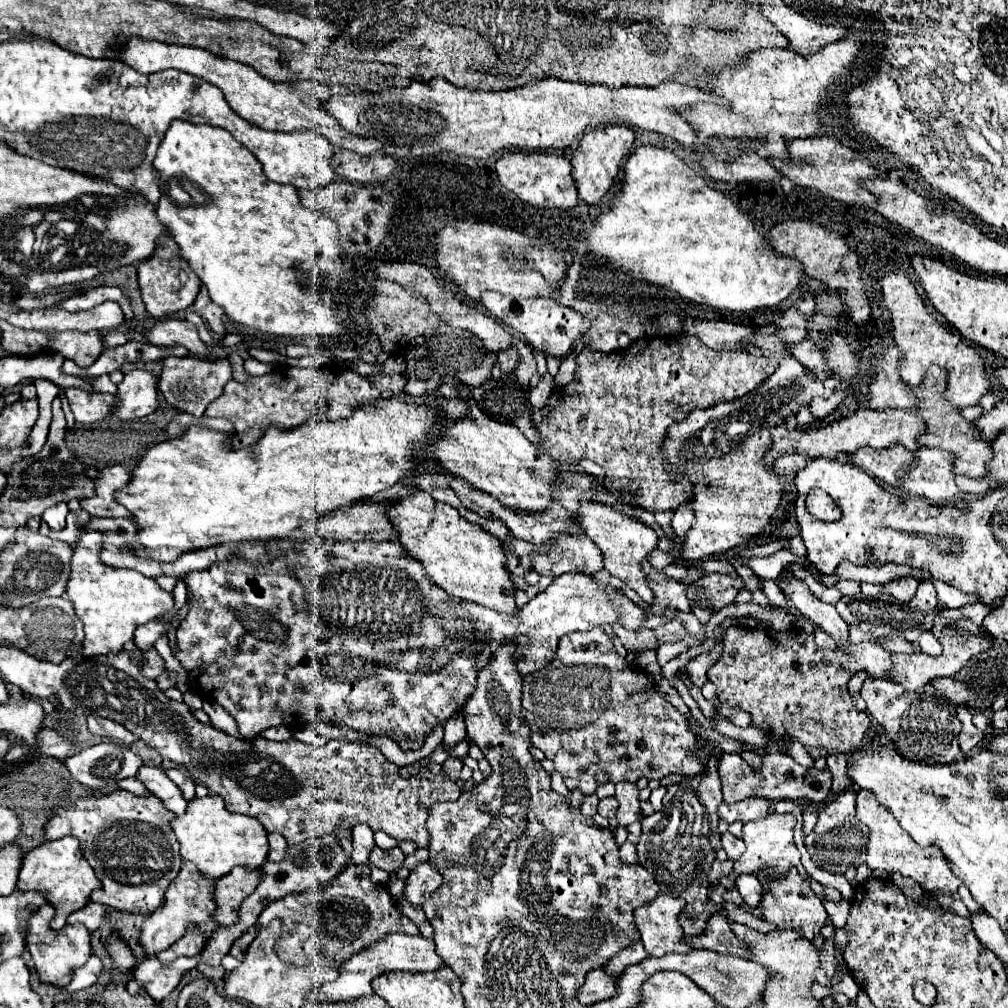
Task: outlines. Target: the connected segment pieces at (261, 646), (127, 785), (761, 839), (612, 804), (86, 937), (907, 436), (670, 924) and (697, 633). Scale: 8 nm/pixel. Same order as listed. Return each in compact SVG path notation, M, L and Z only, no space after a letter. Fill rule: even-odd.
M326 540L326 542L306 542L302 548L292 550L292 552L288 552L288 554L282 556L282 558L276 558L276 560L266 562L266 564L256 564L256 566L252 566L252 564L248 564L248 562L242 562L242 558L232 556L232 558L226 560L226 562L212 564L208 570L188 574L188 576L184 578L184 582L186 582L186 588L192 592L194 600L192 600L192 606L190 606L190 612L188 612L186 620L180 622L178 632L176 632L176 640L178 640L178 654L176 654L176 658L178 658L178 660L182 662L182 666L186 668L188 678L190 678L192 686L196 688L196 692L198 692L202 698L212 698L214 702L222 704L222 706L224 706L224 708L234 716L234 720L236 720L236 724L238 724L240 734L242 734L244 740L254 740L254 738L258 736L258 732L262 732L264 728L270 728L270 726L278 726L278 724L286 724L286 726L293 728L293 725L288 725L289 716L294 718L298 724L326 722L326 724L348 726L348 728L354 728L354 730L364 732L364 734L382 734L382 736L388 736L388 738L392 738L394 742L398 742L398 746L400 746L402 750L414 750L414 748L420 748L420 746L424 744L426 736L432 732L432 728L434 728L436 722L440 722L440 720L444 720L444 718L452 718L454 714L458 714L458 710L464 706L464 702L468 702L468 694L472 694L472 690L476 690L476 678L478 678L478 672L480 672L480 670L476 668L476 658L478 658L478 654L480 654L484 648L488 648L490 654L494 654L494 652L504 644L504 640L510 640L510 642L516 646L516 650L518 650L516 666L518 666L520 674L526 676L526 674L530 674L530 672L536 672L536 670L542 670L544 666L548 666L548 662L550 662L550 660L554 658L554 654L556 654L556 646L558 646L560 636L564 636L564 634L568 634L568 632L574 632L574 630L584 632L584 630L588 630L588 628L592 628L592 626L614 624L614 622L622 624L622 626L628 628L628 630L638 630L638 628L640 628L640 622L642 622L642 616L644 616L644 610L638 608L638 606L636 606L630 598L626 598L620 590L616 590L616 588L612 588L612 586L602 586L602 584L598 584L592 576L586 576L586 574L562 574L562 576L558 576L558 578L556 578L556 580L554 580L554 582L552 582L544 592L540 592L540 594L534 596L526 606L522 606L520 612L518 612L518 616L498 614L498 612L494 612L494 610L490 610L490 608L482 608L482 606L478 606L478 604L474 604L474 602L464 602L462 598L452 598L448 592L440 590L440 586L436 586L436 584L434 584L426 574L424 574L424 566L420 566L420 562L416 562L416 560L414 560L406 550L404 550L404 546L400 546L400 542L392 542L392 540L386 540L386 542L368 542L368 540L364 540L364 542L352 542L352 540L348 540L348 542L332 542L332 540Z
M126 778L126 780L118 782L118 786L124 788L124 790L128 790L128 792L132 792L132 794L138 794L138 796L146 796L146 794L150 794L150 792L136 780L136 778Z
M768 814L766 818L760 818L760 820L752 820L752 822L746 822L744 824L744 844L746 844L746 852L734 862L734 870L732 874L724 876L720 880L720 884L724 888L732 888L734 886L734 880L740 876L740 874L758 874L760 870L770 870L770 872L776 872L780 876L788 874L790 868L798 868L798 872L808 878L802 862L800 862L800 852L794 844L794 838L792 838L792 832L794 832L794 826L796 826L796 818L792 814Z
M604 798L598 804L598 814L604 816L604 818L614 818L616 816L616 808L618 808L616 798Z
M44 904L28 922L28 952L32 956L32 962L40 974L42 982L50 982L58 988L66 988L72 980L72 974L84 966L92 952L90 944L90 932L80 924L66 924L62 930L52 930L50 920L54 918L56 910L52 904Z
M888 408L888 410L856 410L848 418L842 418L840 422L828 424L818 430L786 430L786 424L780 424L772 430L772 450L768 454L768 462L772 464L780 454L806 454L810 458L824 456L834 458L838 452L856 452L858 448L870 446L874 450L888 448L892 444L900 444L908 448L910 452L916 452L920 448L918 438L924 434L924 418L918 414L912 414L912 410L900 410L900 408Z
M658 894L652 904L646 904L634 912L642 944L650 956L664 956L668 952L688 954L692 950L688 944L684 944L684 934L678 924L678 914L682 908L684 900Z
M690 612L690 614L676 614L682 622L684 622L684 626L688 628L688 632L694 636L694 638L702 638L704 636L704 626L700 626L700 620Z

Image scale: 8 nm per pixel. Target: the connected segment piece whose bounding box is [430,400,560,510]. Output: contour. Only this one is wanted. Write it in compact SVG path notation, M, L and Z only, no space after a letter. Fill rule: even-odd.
M470 400L470 416L448 426L430 452L446 472L468 480L512 510L546 510L552 502L552 484L560 478L554 458L540 452L516 426L488 418L474 400Z

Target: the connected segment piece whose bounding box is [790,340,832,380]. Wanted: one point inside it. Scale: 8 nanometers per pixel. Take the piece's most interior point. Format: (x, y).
(807, 353)

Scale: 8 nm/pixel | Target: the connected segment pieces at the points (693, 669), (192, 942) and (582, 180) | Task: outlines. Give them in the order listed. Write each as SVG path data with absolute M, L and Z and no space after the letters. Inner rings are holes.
M716 646L716 648L710 650L708 654L700 654L700 656L692 658L692 660L688 662L686 670L688 670L688 676L690 676L690 680L692 680L694 686L702 688L702 686L706 684L706 680L708 680L708 678L706 678L706 672L708 672L708 668L718 660L720 652L722 652L722 646Z
M192 926L168 950L162 950L162 954L156 954L156 958L162 964L172 964L180 956L186 956L186 958L198 956L202 952L202 948L204 948L204 932L200 928L196 928L196 926Z
M606 126L588 132L582 140L580 146L576 148L572 156L572 178L576 182L578 198L582 198L586 204L600 204L602 198L608 194L608 190L614 186L616 176L622 168L624 158L628 156L630 148L634 142L634 132L626 126Z

